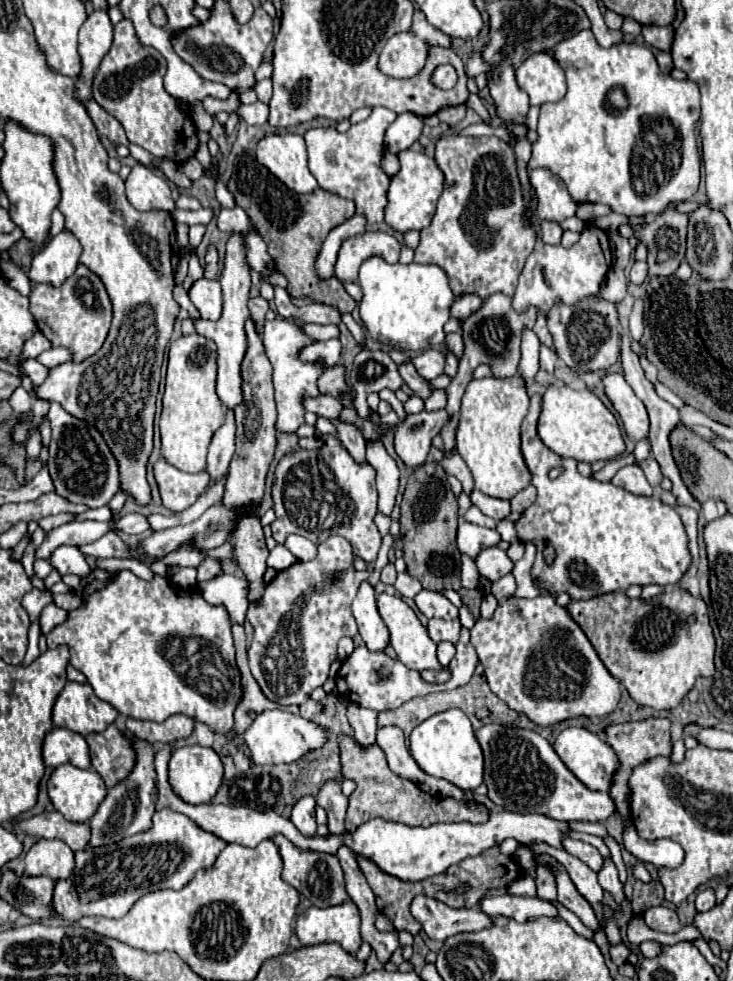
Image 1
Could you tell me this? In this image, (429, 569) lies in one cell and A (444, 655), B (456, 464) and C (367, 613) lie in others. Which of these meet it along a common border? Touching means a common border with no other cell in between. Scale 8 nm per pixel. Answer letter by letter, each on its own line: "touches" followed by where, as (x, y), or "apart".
A: apart
B: touches (444, 468)
C: apart

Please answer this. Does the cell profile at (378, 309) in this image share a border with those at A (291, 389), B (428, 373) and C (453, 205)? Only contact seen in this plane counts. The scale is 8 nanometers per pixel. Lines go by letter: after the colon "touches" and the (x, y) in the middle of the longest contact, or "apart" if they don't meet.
A: apart
B: touches (432, 347)
C: touches (443, 269)

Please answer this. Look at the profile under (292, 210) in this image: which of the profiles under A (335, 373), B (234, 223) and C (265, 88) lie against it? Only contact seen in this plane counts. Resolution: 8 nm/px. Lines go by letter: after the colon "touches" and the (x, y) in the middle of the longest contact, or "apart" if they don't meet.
A: apart
B: touches (246, 214)
C: apart

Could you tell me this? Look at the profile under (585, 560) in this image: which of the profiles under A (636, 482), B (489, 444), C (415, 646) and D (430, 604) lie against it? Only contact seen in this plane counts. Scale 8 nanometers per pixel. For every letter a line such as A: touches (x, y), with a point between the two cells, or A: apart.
A: touches (630, 492)
B: touches (519, 441)
C: apart
D: apart

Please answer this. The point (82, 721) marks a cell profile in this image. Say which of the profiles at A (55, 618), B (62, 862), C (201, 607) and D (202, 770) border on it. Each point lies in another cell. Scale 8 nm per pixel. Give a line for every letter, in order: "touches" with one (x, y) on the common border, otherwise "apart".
A: apart
B: apart
C: touches (102, 699)
D: apart

